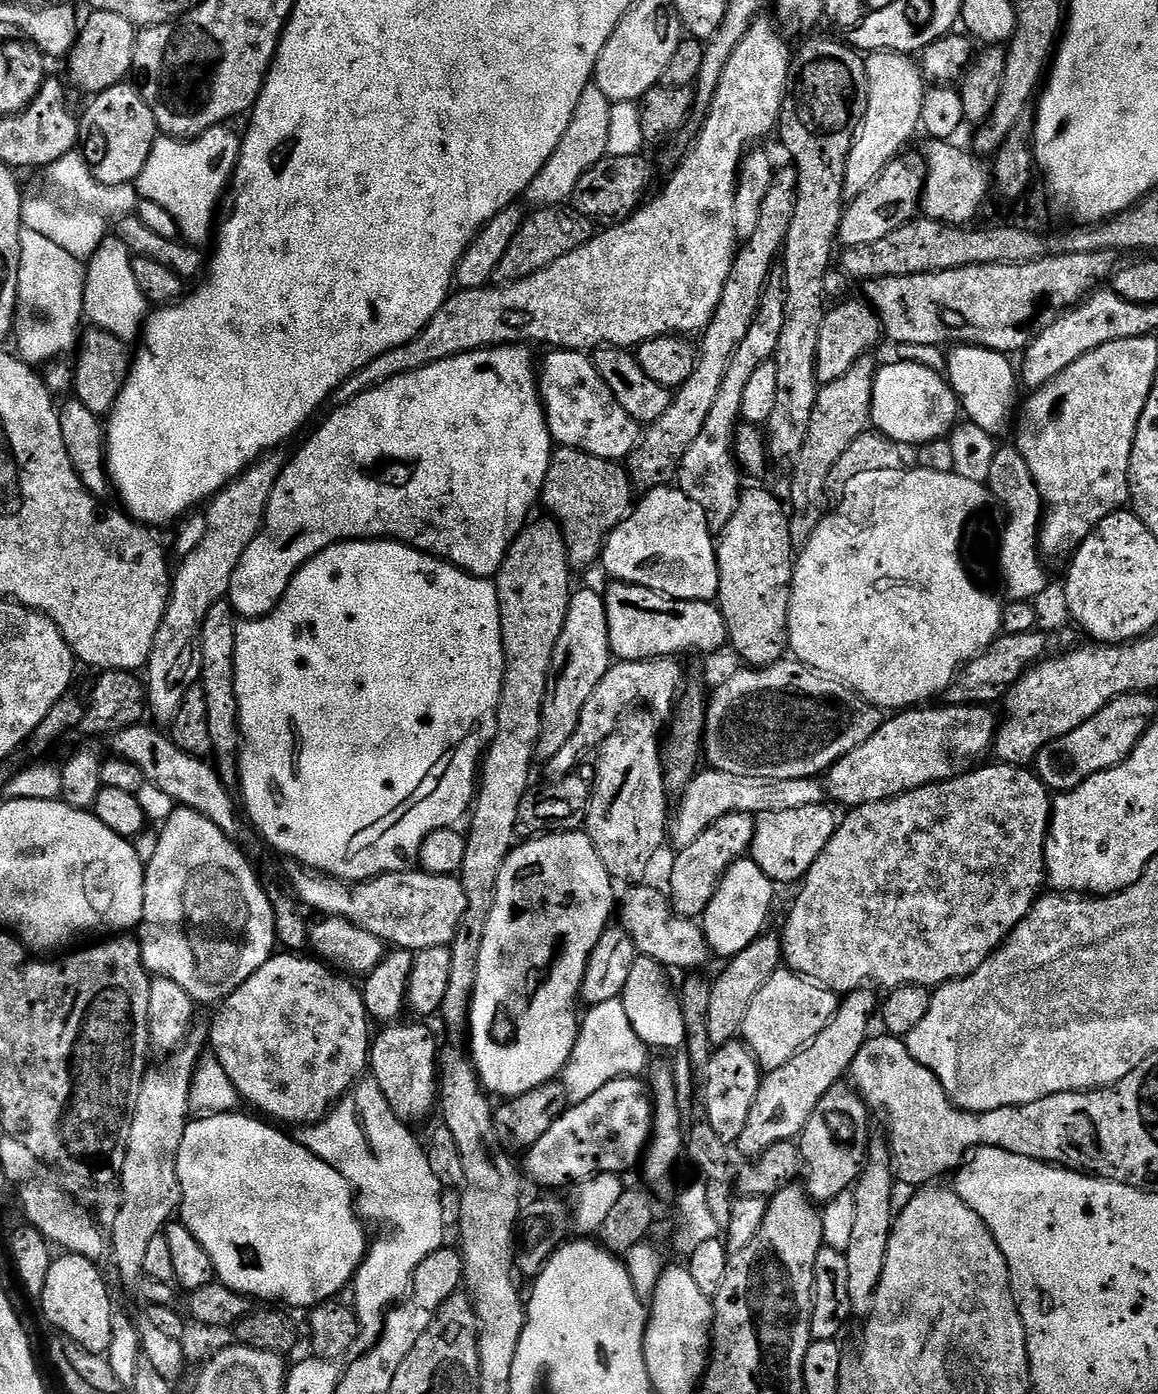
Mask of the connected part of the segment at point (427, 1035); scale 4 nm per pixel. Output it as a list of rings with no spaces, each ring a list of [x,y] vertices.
[[[392,1022],[380,1033],[375,1033],[370,1044],[368,1062],[370,1076],[378,1082],[386,1102],[399,1120],[412,1122],[415,1116],[424,1116],[438,1104],[438,1048],[436,1036],[427,1028],[427,1023],[404,1024]]]

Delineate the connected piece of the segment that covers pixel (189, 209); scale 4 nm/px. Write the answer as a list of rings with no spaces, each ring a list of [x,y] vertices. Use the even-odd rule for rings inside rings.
[[[219,124],[206,130],[194,140],[178,140],[174,136],[157,135],[154,146],[150,150],[150,158],[146,158],[146,166],[142,166],[142,174],[134,181],[134,187],[141,197],[150,202],[158,202],[169,212],[174,222],[178,222],[178,230],[183,243],[191,244],[193,248],[203,249],[204,243],[211,241],[214,229],[218,224],[218,209],[232,183],[232,173],[240,157],[241,133]]]

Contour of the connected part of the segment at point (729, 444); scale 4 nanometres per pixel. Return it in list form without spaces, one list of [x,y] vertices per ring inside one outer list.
[[[773,270],[768,275],[768,283],[764,286],[760,305],[750,322],[750,328],[746,330],[746,336],[730,358],[730,366],[722,378],[722,386],[718,389],[718,398],[714,398],[714,406],[710,406],[710,415],[706,417],[698,438],[690,442],[690,450],[686,450],[680,469],[675,474],[680,491],[698,502],[698,506],[702,506],[702,510],[713,521],[726,522],[734,514],[736,503],[740,499],[742,472],[734,455],[734,429],[741,419],[742,390],[746,388],[746,381],[754,374],[754,370],[775,357],[778,338],[782,338],[783,321],[784,273]]]

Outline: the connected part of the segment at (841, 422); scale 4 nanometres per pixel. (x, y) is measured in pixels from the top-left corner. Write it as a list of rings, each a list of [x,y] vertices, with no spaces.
[[[871,355],[858,358],[842,378],[823,385],[816,399],[814,414],[810,414],[810,430],[802,450],[794,457],[792,468],[791,526],[797,537],[807,538],[820,525],[826,515],[824,492],[828,488],[830,470],[850,450],[850,442],[858,438],[869,427],[872,418],[872,391],[878,371],[878,364]]]

